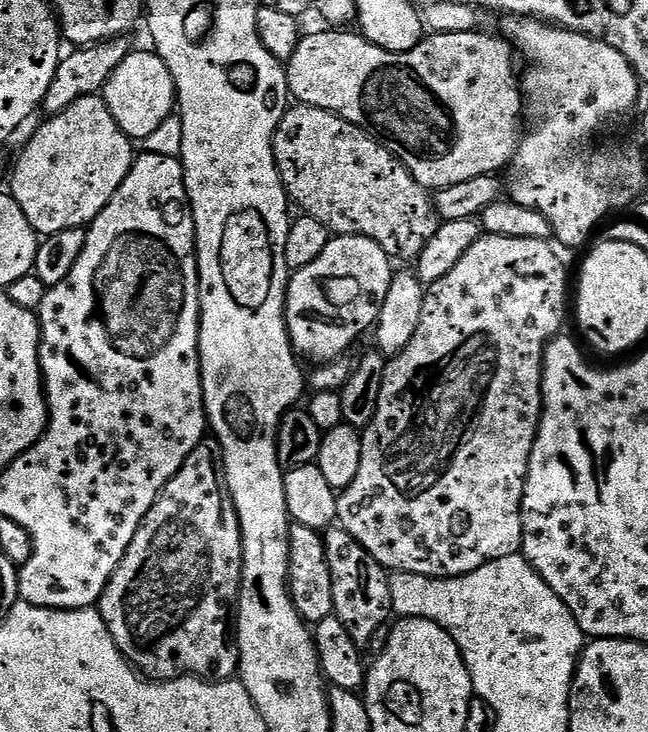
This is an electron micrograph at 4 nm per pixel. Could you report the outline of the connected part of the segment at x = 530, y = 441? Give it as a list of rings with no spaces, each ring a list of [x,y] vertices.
[[[487,234],[480,235],[474,242],[474,246],[470,246],[470,250],[466,250],[466,254],[462,254],[462,258],[458,258],[458,266],[454,266],[454,270],[450,270],[450,274],[438,278],[438,282],[431,284],[427,291],[425,291],[422,314],[413,338],[411,338],[409,345],[404,350],[396,356],[391,357],[385,363],[384,377],[382,378],[382,394],[378,394],[378,414],[374,414],[374,418],[368,423],[367,428],[363,429],[360,437],[360,441],[362,442],[362,462],[358,465],[358,475],[355,476],[354,482],[350,482],[350,486],[343,488],[339,495],[337,495],[336,518],[339,527],[345,528],[369,552],[374,558],[374,562],[381,564],[389,573],[409,572],[410,574],[418,574],[419,576],[434,576],[437,578],[465,576],[482,566],[486,566],[490,562],[494,562],[498,558],[515,556],[523,549],[524,523],[520,514],[522,512],[522,502],[524,501],[524,480],[528,476],[528,459],[532,453],[532,447],[536,441],[536,431],[540,425],[542,385],[544,382],[544,349],[547,348],[549,340],[554,340],[557,336],[561,335],[563,328],[560,327],[564,324],[564,311],[567,308],[569,311],[570,308],[568,272],[564,269],[564,264],[560,261],[560,256],[555,250],[557,251],[549,241],[539,240],[538,238],[502,238],[501,236],[490,236]]]

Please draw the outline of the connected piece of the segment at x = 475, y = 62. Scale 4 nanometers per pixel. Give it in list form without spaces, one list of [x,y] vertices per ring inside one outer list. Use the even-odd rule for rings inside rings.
[[[324,30],[328,32],[312,32],[301,35],[300,42],[294,54],[286,62],[288,73],[288,90],[293,101],[309,104],[315,108],[321,108],[332,112],[335,116],[341,116],[346,122],[358,126],[364,132],[369,132],[390,154],[394,154],[410,170],[410,174],[423,188],[439,190],[458,186],[458,182],[470,182],[470,178],[482,178],[493,174],[500,174],[511,165],[516,148],[522,139],[520,132],[520,115],[526,112],[526,96],[522,91],[522,80],[516,77],[516,60],[514,49],[507,39],[499,35],[487,36],[481,30],[471,32],[432,32],[425,35],[414,46],[414,50],[405,52],[391,52],[382,50],[370,43],[359,31],[353,30]]]

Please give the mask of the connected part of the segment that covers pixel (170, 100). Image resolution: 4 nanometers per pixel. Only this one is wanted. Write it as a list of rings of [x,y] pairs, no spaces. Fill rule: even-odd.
[[[152,50],[129,52],[122,66],[110,74],[102,95],[110,114],[114,114],[114,122],[118,122],[120,129],[133,142],[143,142],[161,122],[166,122],[166,118],[173,115],[177,107],[174,78],[166,62],[162,62],[162,58]]]

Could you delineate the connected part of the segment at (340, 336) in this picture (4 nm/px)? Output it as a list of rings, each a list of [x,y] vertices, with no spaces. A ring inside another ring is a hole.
[[[333,235],[329,239],[326,250],[310,262],[310,266],[302,266],[302,270],[292,272],[288,282],[288,297],[284,303],[284,317],[288,323],[288,337],[292,339],[293,349],[301,357],[309,356],[312,362],[327,362],[339,360],[345,355],[344,351],[363,334],[377,323],[382,304],[386,301],[387,291],[390,290],[394,275],[393,257],[365,236]]]

